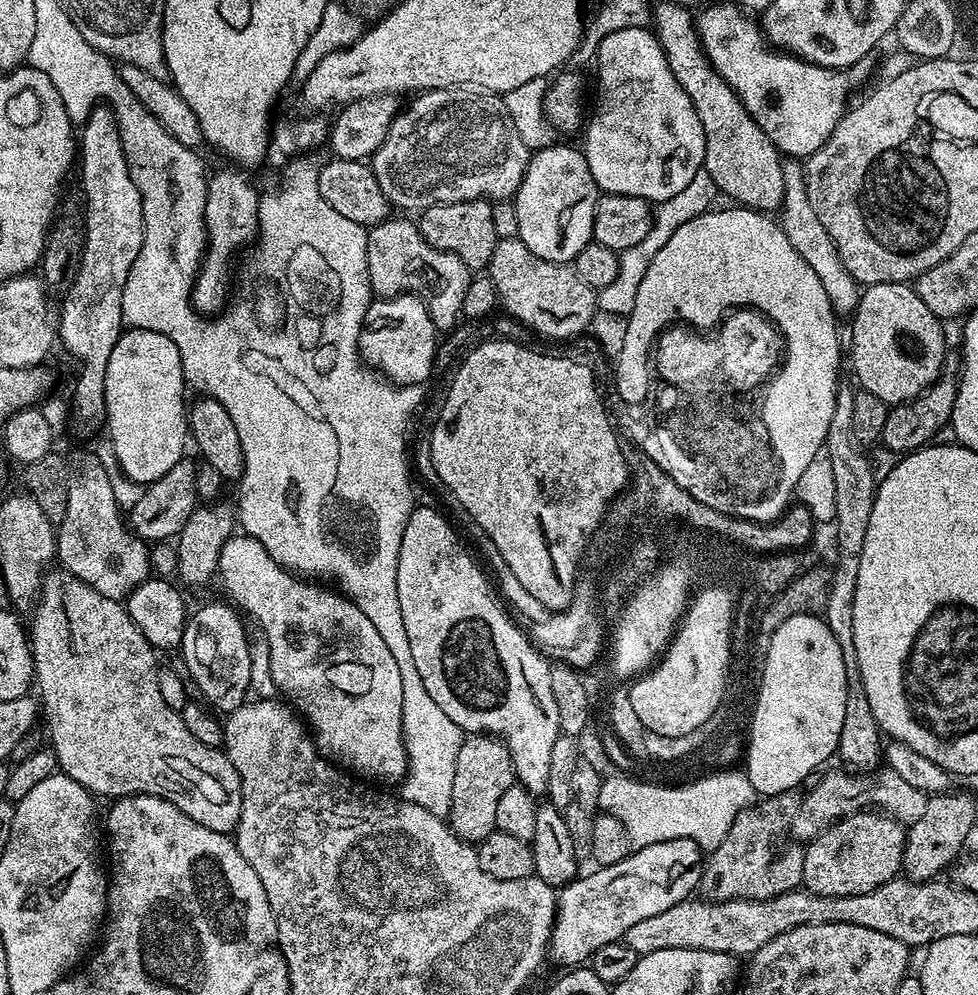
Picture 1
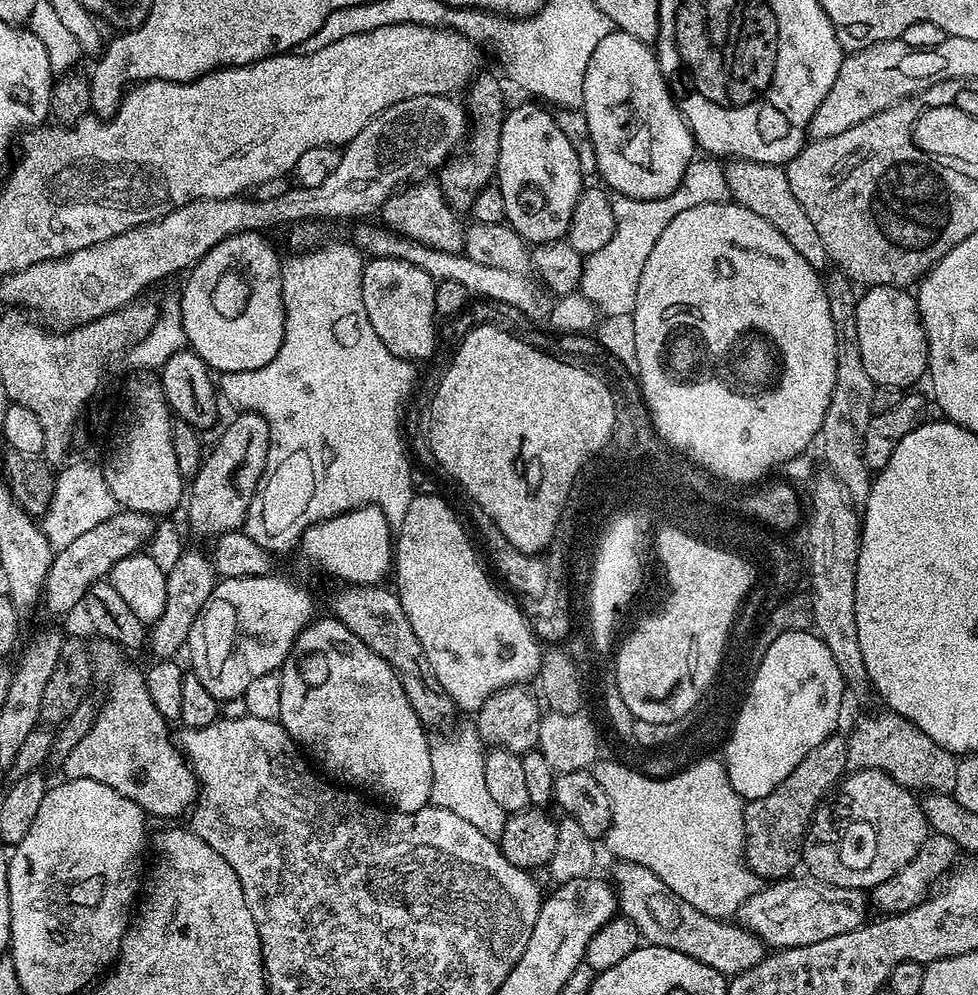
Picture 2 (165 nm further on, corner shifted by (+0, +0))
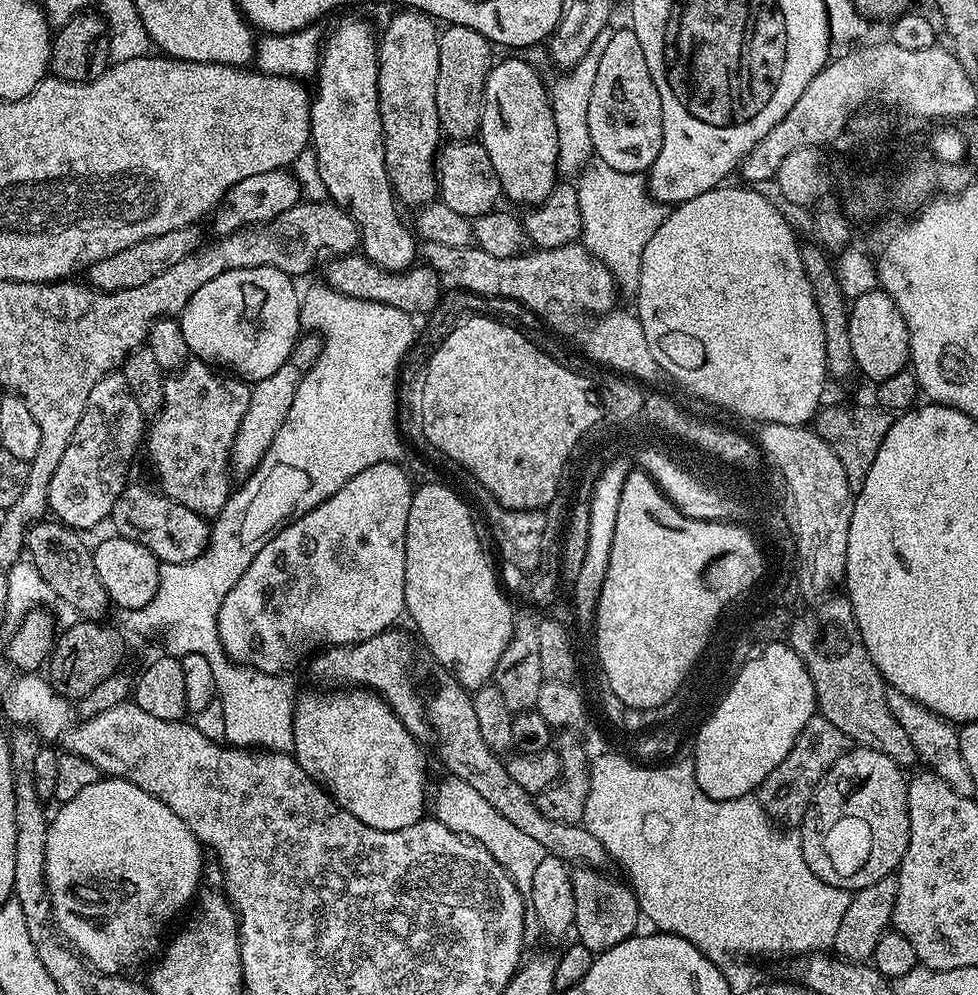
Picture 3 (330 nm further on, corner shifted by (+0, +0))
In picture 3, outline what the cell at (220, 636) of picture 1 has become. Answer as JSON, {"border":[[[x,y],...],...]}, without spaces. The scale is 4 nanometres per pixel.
{"border":[[[387,460],[378,462],[374,466],[366,466],[362,474],[354,474],[352,480],[346,481],[342,490],[338,490],[333,496],[328,496],[326,502],[322,502],[317,508],[311,508],[305,516],[300,516],[292,523],[287,524],[280,532],[258,550],[254,562],[246,566],[242,578],[226,594],[222,606],[218,610],[218,634],[224,647],[224,653],[228,655],[229,660],[236,661],[237,664],[269,672],[271,676],[291,673],[292,667],[300,659],[311,657],[317,649],[323,650],[329,646],[343,646],[346,644],[357,644],[366,642],[366,638],[374,638],[374,634],[382,634],[393,627],[392,624],[399,616],[405,615],[404,599],[406,598],[406,518],[410,518],[410,502],[414,484],[409,474],[399,463]]]}

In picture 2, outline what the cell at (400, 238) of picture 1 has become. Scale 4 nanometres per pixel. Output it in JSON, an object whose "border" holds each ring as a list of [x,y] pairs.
{"border":[[[425,178],[397,188],[386,198],[378,213],[383,227],[400,236],[422,243],[426,247],[444,252],[463,253],[465,225],[460,224],[461,217],[446,202],[439,183],[435,179]]]}

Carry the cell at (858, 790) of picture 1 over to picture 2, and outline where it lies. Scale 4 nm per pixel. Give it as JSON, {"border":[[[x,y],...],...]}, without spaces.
{"border":[[[880,710],[877,716],[864,716],[852,728],[852,733],[847,733],[848,742],[848,768],[859,770],[862,768],[880,768],[886,772],[894,782],[898,782],[903,788],[917,790],[924,788],[925,793],[947,792],[949,794],[954,790],[954,782],[958,778],[958,760],[953,753],[946,751],[930,734],[922,734],[914,722],[902,718],[896,712]]]}

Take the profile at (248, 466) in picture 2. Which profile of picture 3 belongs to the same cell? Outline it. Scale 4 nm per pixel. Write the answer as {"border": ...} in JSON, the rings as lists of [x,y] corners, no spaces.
{"border":[[[301,335],[290,360],[280,366],[269,378],[257,380],[251,385],[250,403],[246,408],[245,417],[242,418],[238,434],[235,435],[234,446],[231,447],[230,468],[237,477],[249,477],[260,465],[266,450],[290,412],[304,371],[311,368],[312,363],[319,358],[321,347],[322,340],[319,335]]]}

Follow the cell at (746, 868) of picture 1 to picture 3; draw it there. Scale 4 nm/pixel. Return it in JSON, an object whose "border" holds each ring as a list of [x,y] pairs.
{"border":[[[819,714],[813,716],[810,722],[806,722],[802,734],[798,734],[792,752],[786,754],[786,758],[782,758],[782,762],[778,762],[778,766],[774,766],[774,770],[770,770],[770,774],[766,774],[766,778],[760,784],[758,799],[762,810],[768,813],[773,821],[785,820],[788,823],[785,825],[799,825],[810,806],[812,795],[816,793],[816,787],[820,785],[821,778],[830,771],[838,758],[842,758],[842,754],[848,751],[849,747],[848,735],[838,730],[834,722]]]}

